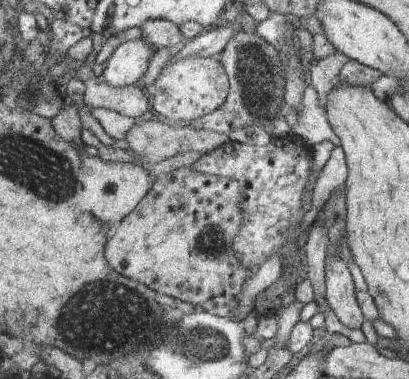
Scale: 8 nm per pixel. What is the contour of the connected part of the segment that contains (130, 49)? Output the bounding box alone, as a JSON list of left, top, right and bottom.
[103,37,157,87]

